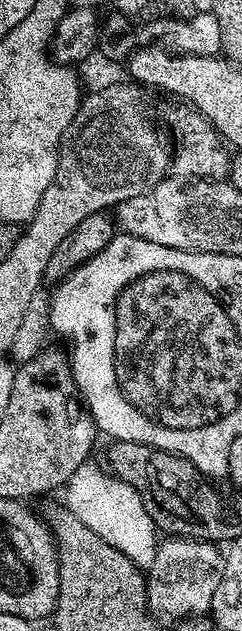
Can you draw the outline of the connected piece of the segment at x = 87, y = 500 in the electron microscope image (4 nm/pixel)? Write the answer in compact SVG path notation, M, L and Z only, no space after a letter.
M88 461L80 465L76 473L72 473L64 488L65 510L80 521L84 521L84 525L88 525L92 533L108 541L108 545L124 552L131 561L146 569L146 559L150 559L150 543L160 542L160 539L150 539L150 525L155 519L145 507L145 501L130 483L119 479L113 473L103 471L94 464L94 461Z

